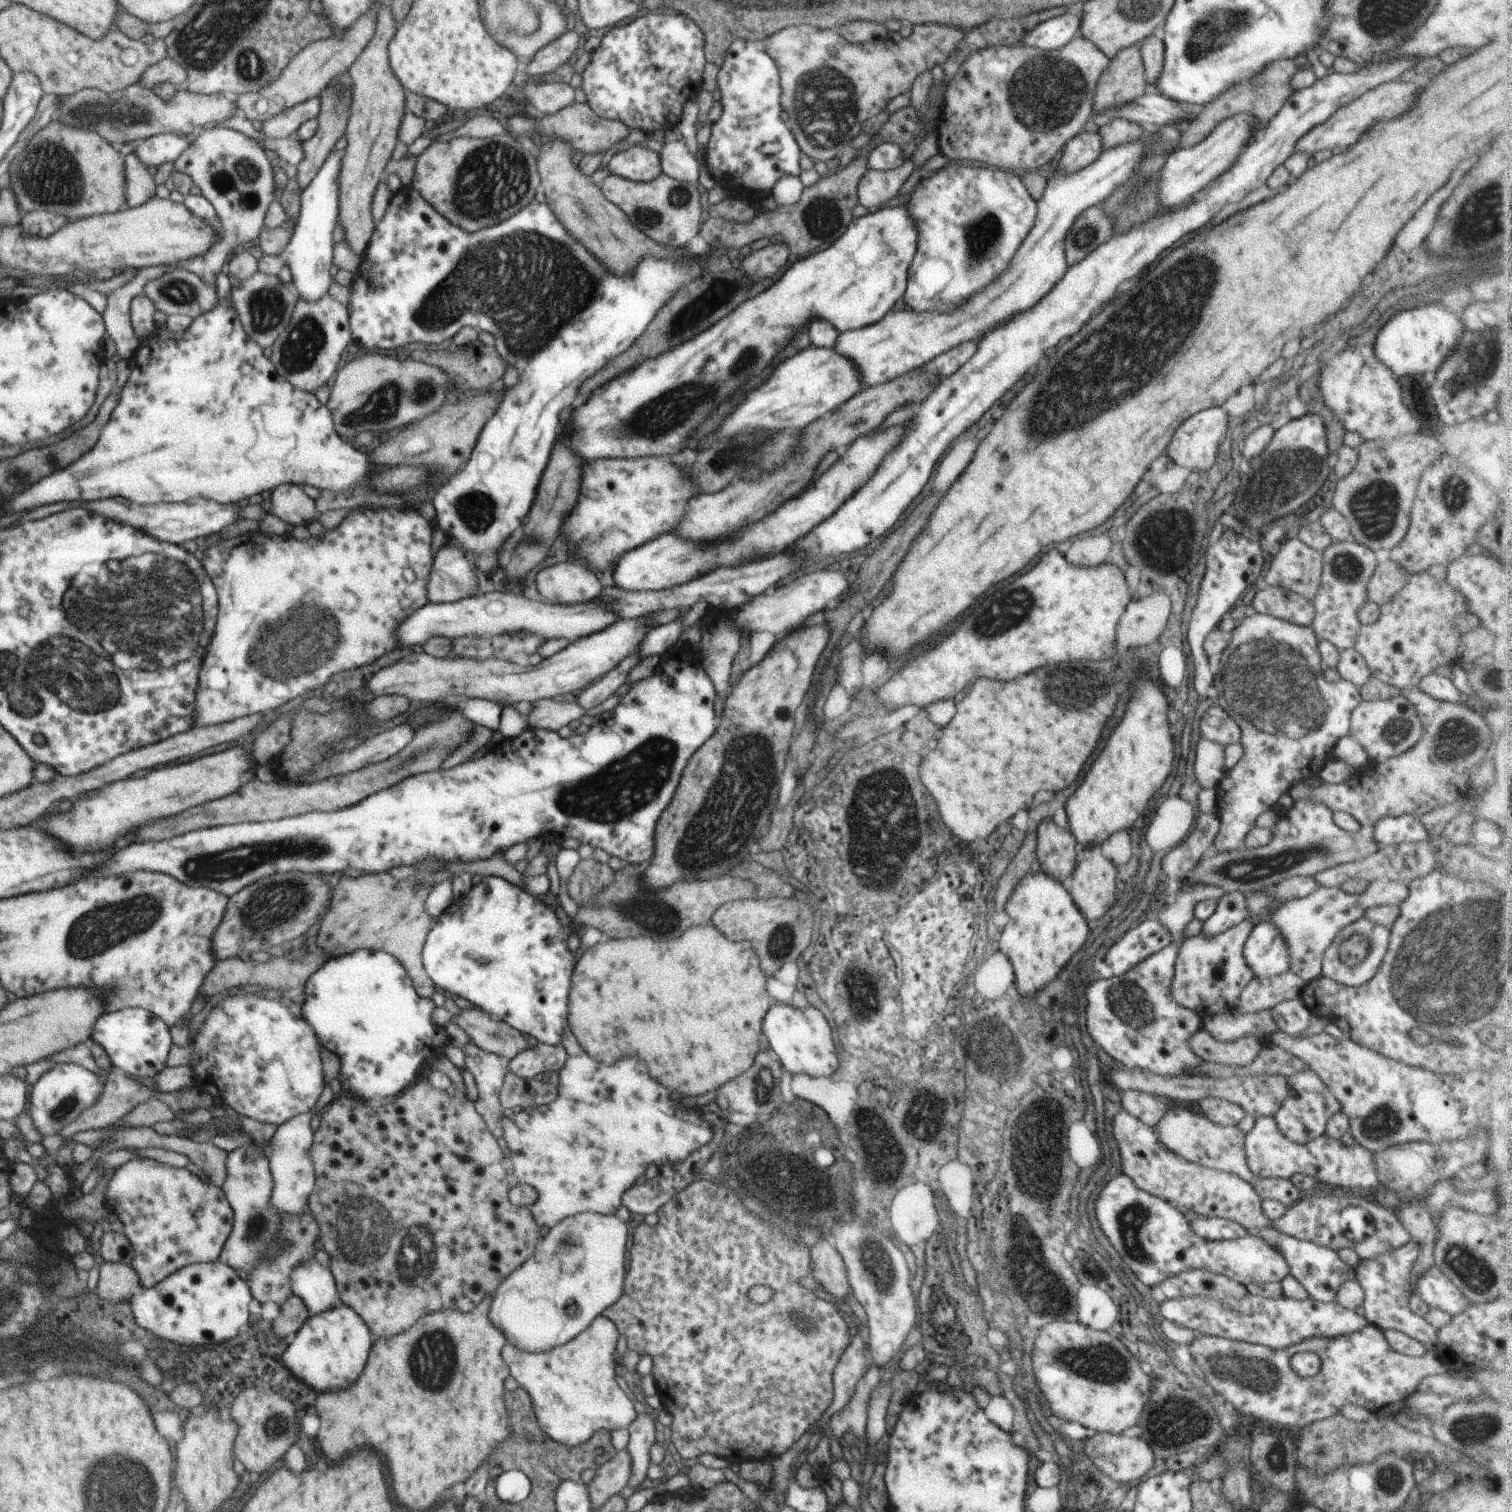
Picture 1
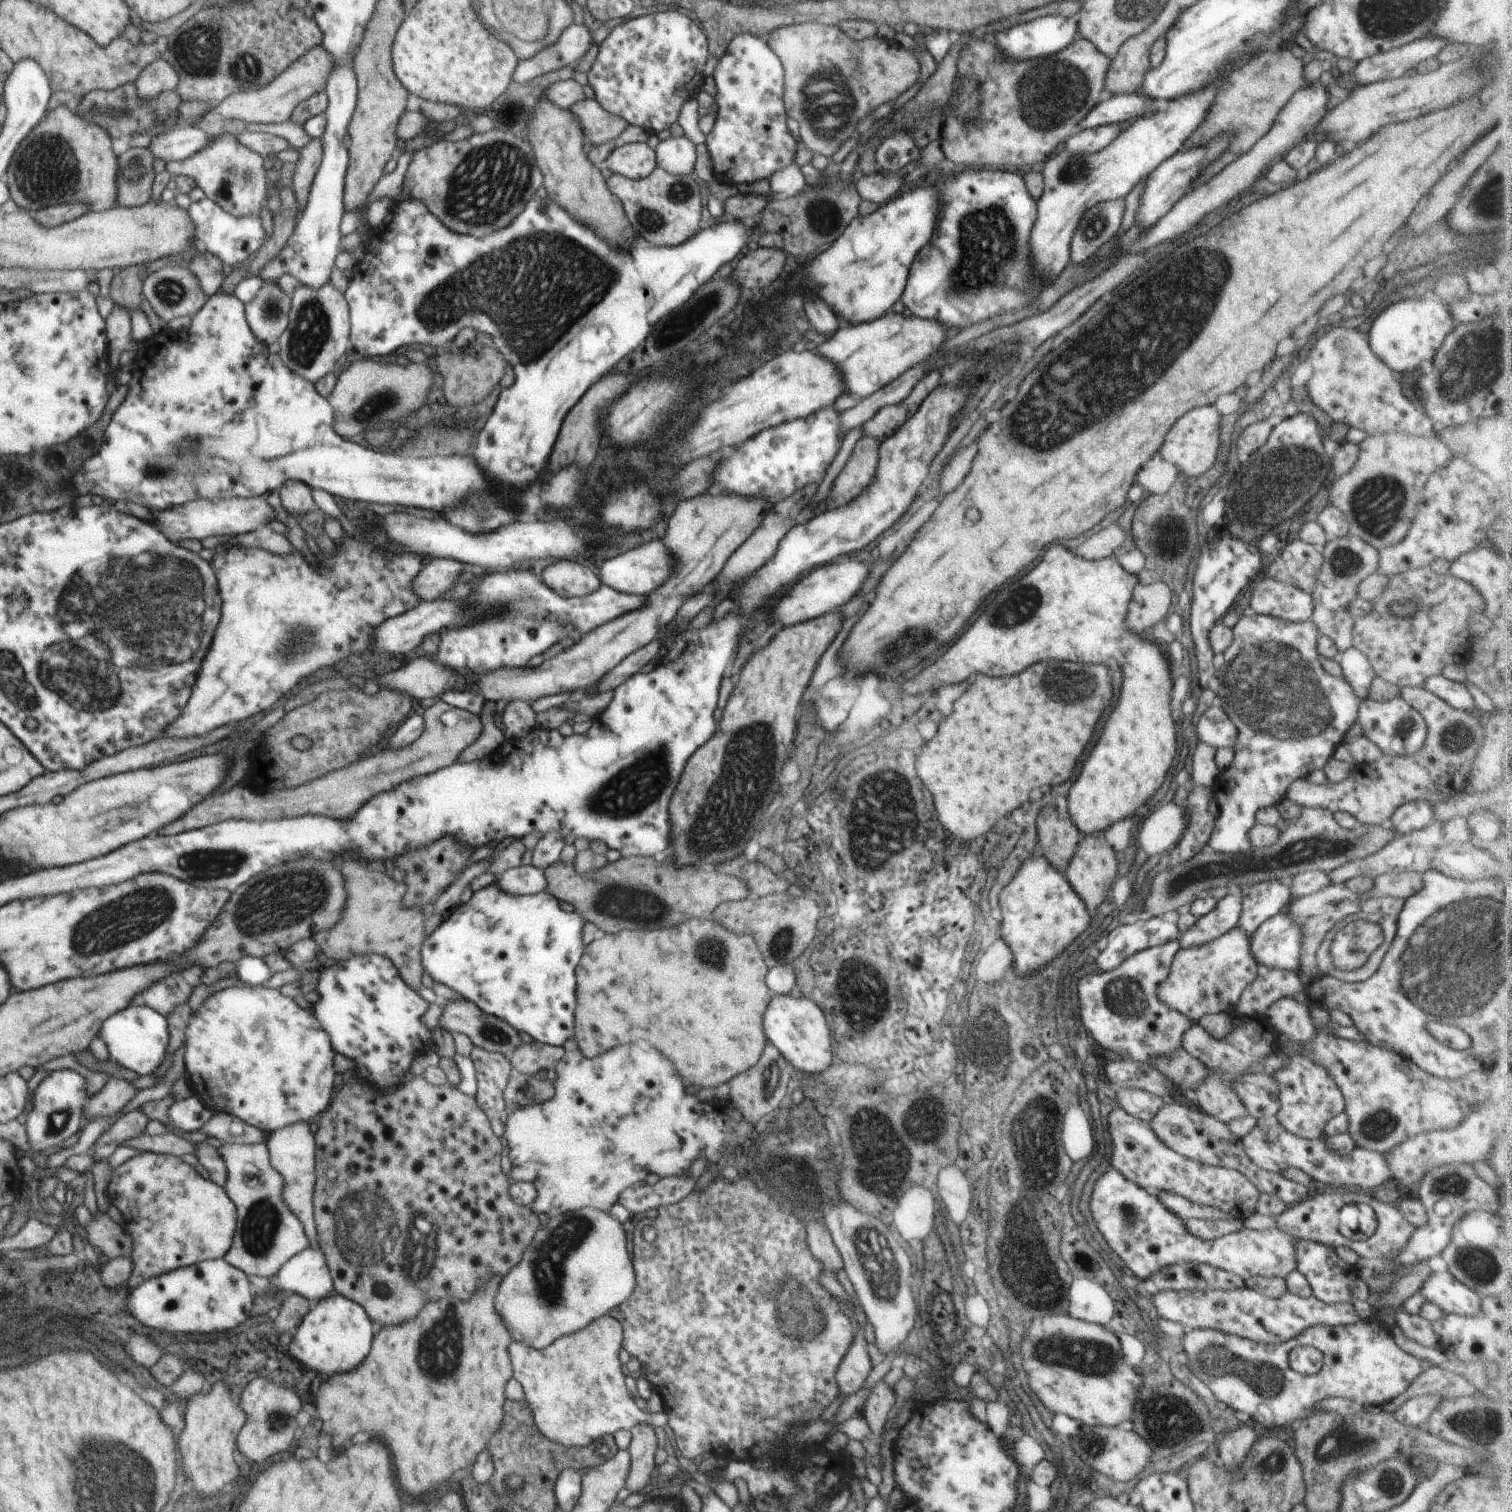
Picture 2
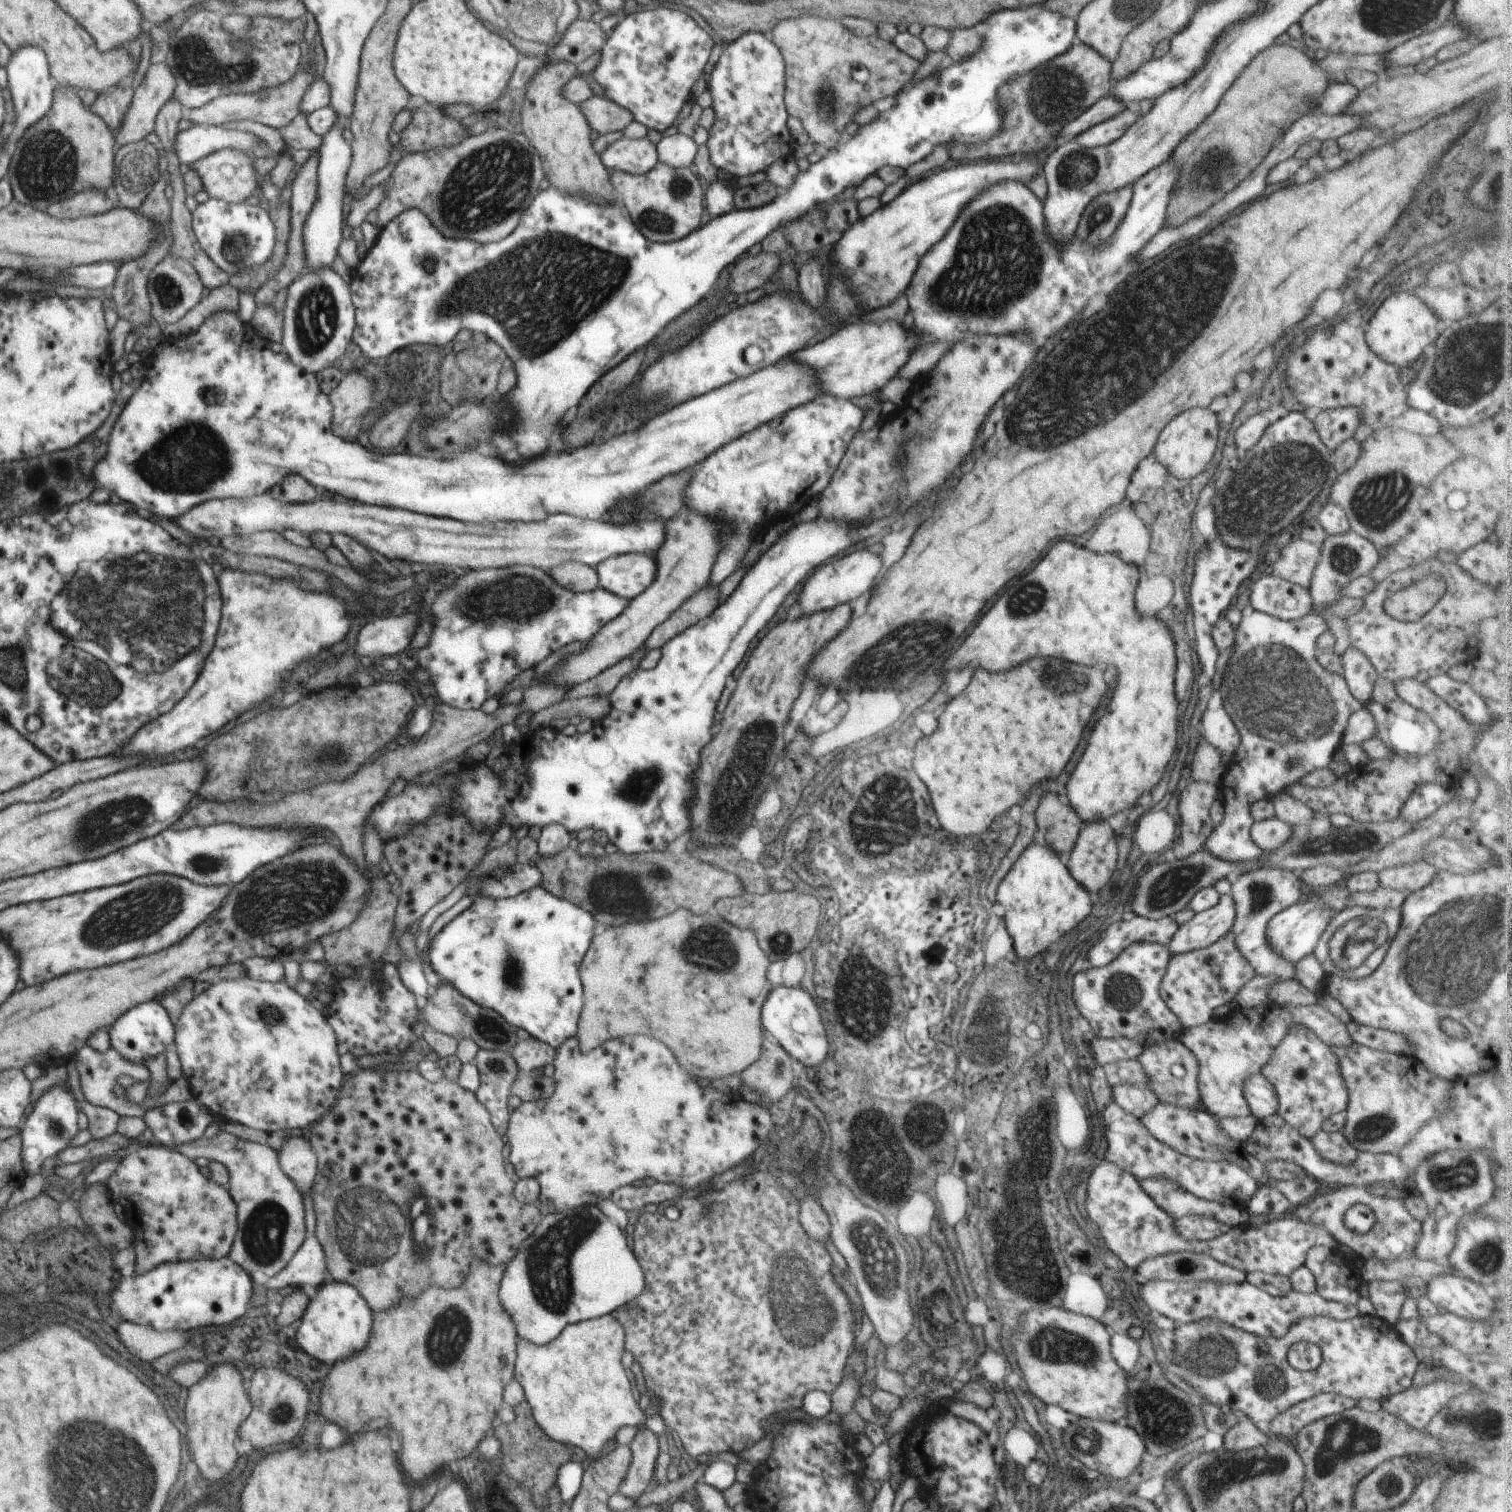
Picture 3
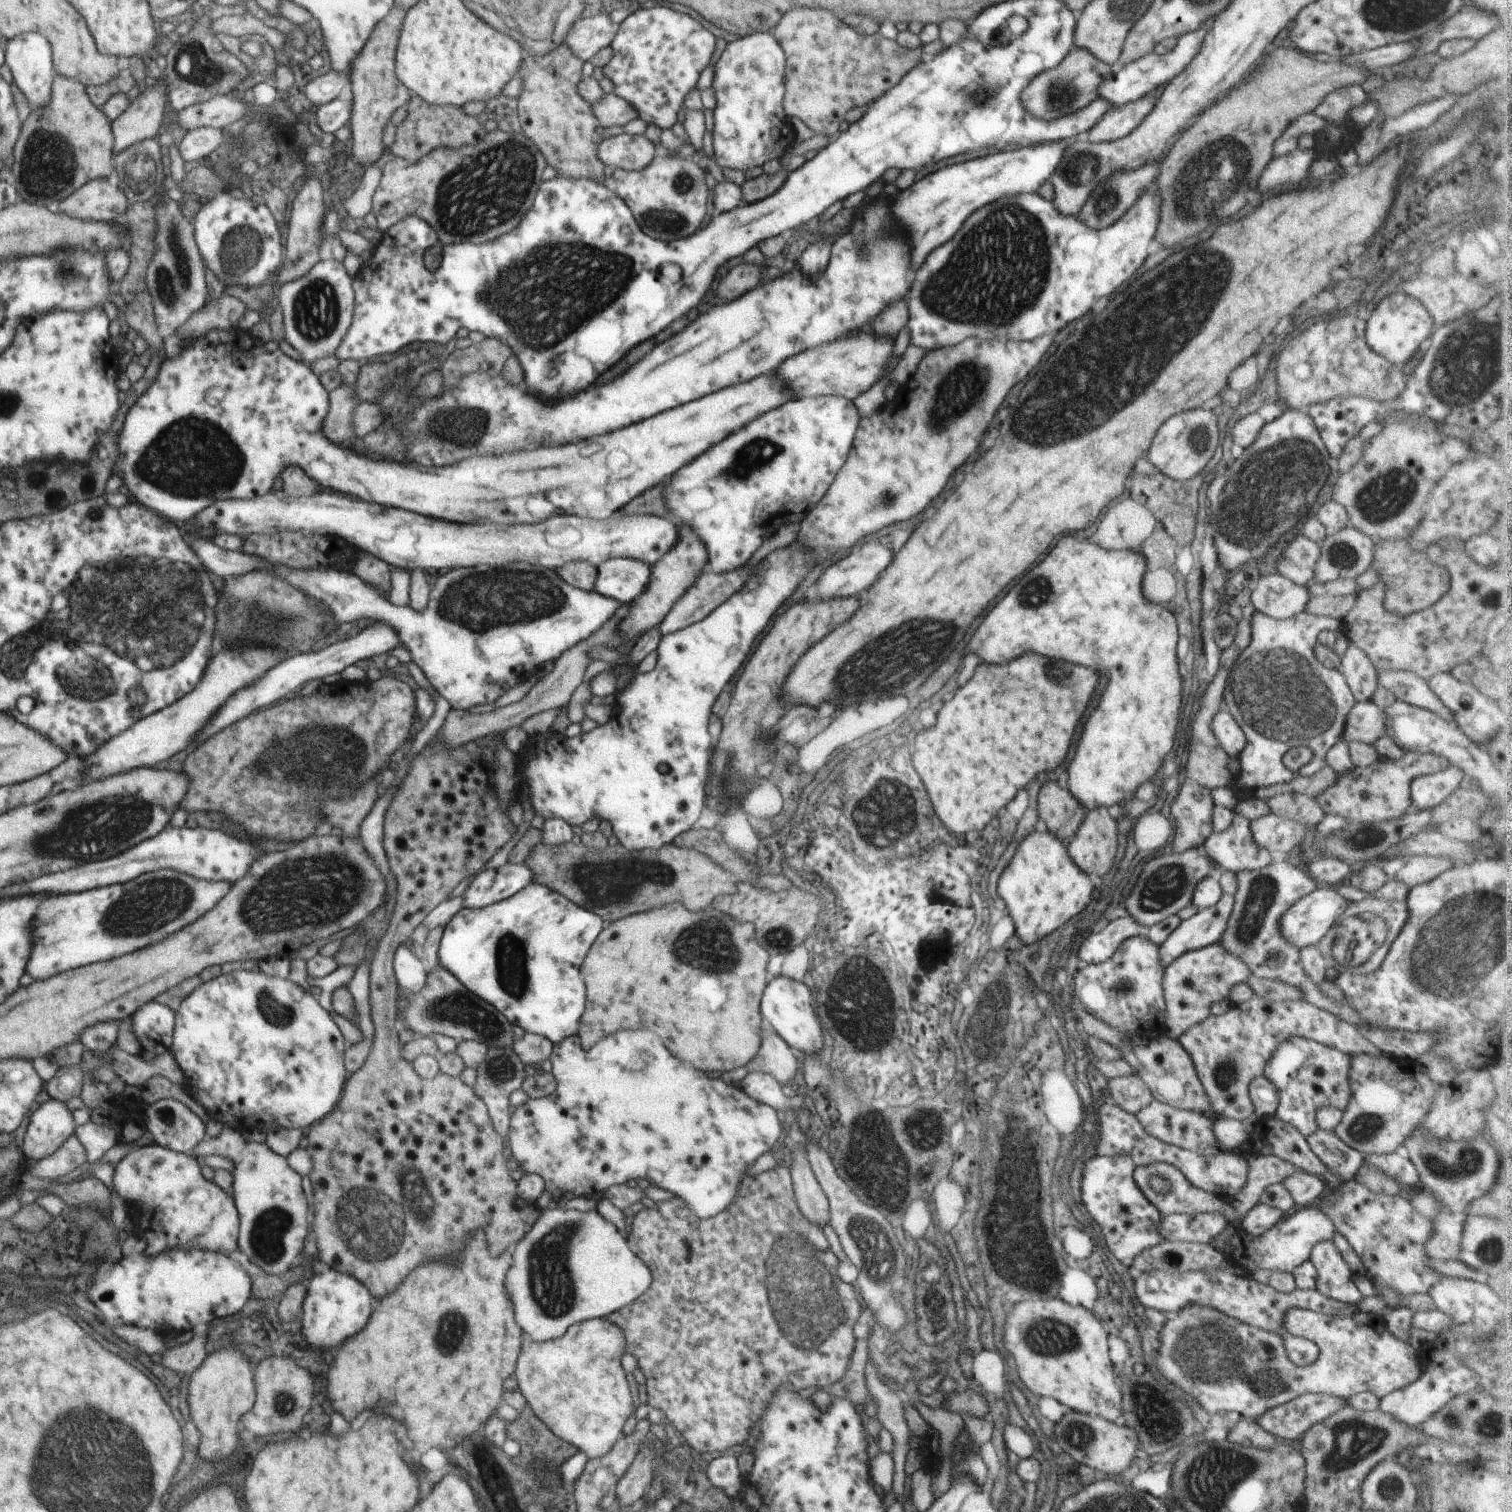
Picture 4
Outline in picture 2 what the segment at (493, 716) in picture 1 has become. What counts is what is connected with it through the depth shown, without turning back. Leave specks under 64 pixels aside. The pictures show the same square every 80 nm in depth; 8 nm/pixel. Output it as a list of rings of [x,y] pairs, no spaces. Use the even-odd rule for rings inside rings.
[[[530,572],[492,574],[482,580],[476,592],[462,600],[461,609],[472,609],[473,617],[477,620],[465,627],[459,625],[451,629],[442,629],[438,633],[441,638],[438,652],[427,657],[458,670],[459,676],[466,682],[464,688],[458,690],[458,687],[454,687],[444,693],[441,700],[479,717],[486,700],[482,695],[473,692],[474,687],[471,684],[477,684],[473,680],[474,677],[500,669],[500,666],[526,666],[528,660],[536,654],[542,654],[558,640],[569,637],[576,641],[597,626],[647,604],[646,595],[623,593],[604,584],[597,591],[583,597],[560,598]],[[506,608],[510,608],[508,614]]]

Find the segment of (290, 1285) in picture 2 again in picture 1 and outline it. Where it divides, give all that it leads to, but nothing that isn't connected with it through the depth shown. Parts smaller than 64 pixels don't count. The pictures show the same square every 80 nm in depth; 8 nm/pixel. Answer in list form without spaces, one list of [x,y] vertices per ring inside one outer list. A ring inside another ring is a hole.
[[[316,1259],[299,1265],[291,1275],[293,1294],[304,1301],[309,1316],[331,1311],[340,1303],[335,1278]]]

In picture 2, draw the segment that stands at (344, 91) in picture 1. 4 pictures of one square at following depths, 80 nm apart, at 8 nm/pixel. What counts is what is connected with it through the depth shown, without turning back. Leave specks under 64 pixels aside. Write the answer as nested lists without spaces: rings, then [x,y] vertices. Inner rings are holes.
[[[313,138],[305,147],[299,149],[299,158],[295,162],[295,174],[293,177],[293,191],[300,211],[303,210],[308,200],[311,184],[318,172],[323,159],[323,140]]]

